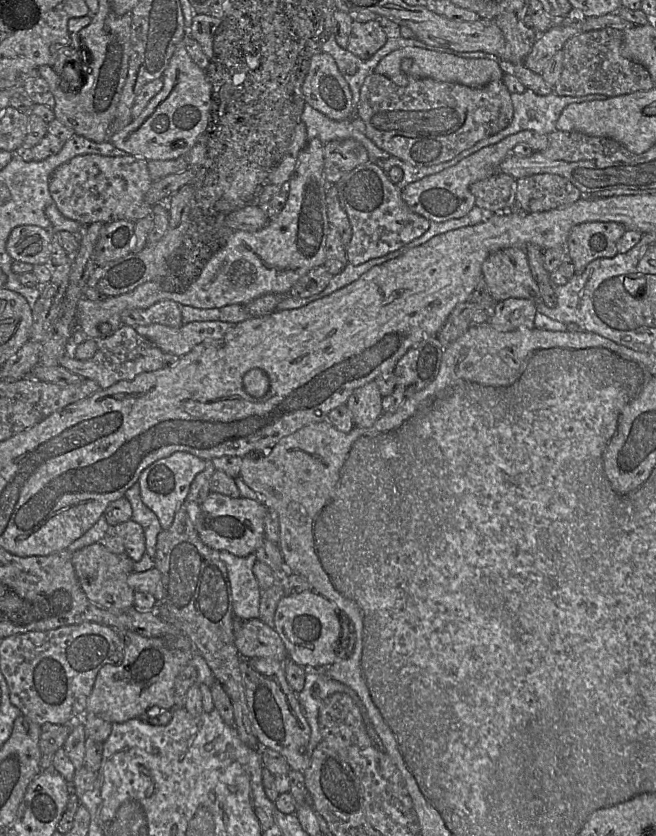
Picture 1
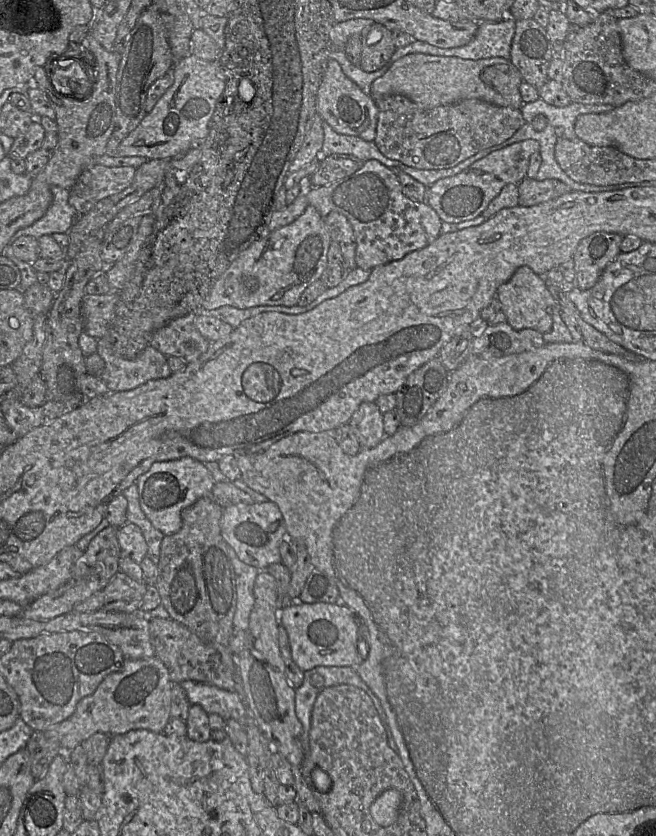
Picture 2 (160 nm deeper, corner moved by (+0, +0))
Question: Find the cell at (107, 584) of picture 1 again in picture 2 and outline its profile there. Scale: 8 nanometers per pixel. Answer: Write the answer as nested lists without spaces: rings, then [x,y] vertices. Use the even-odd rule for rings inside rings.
[[[156,656],[124,659],[123,668],[106,676],[94,693],[82,698],[70,717],[43,732],[55,739],[66,755],[98,732],[109,736],[137,729],[162,733],[170,719],[172,683],[167,667]]]

